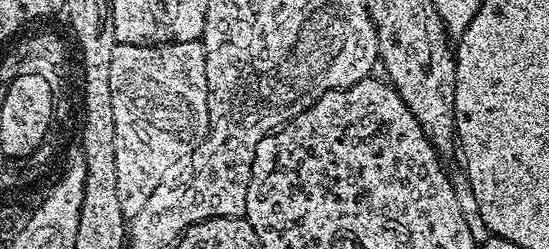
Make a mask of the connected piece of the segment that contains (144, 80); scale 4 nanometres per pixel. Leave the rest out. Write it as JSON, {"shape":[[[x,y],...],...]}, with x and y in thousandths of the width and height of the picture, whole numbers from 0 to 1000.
{"shape":[[[350,161],[348,169],[319,169],[317,177],[299,181],[291,201],[282,201],[275,177],[217,177],[209,185],[209,217],[202,217],[202,442],[209,458],[209,735],[217,763],[217,827],[224,839],[230,876],[239,876],[246,859],[253,859],[257,839],[268,811],[268,795],[275,795],[275,779],[282,759],[295,751],[301,703],[321,667],[328,643],[342,647],[350,631],[352,610],[361,594],[373,550],[381,538],[381,446],[377,442],[377,233],[373,229],[373,181],[364,161]]]}

